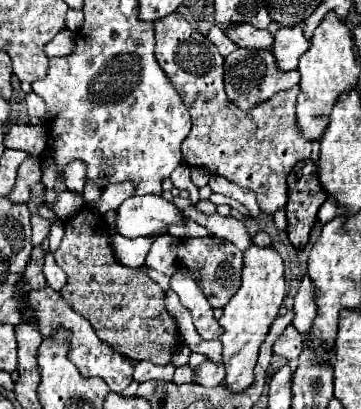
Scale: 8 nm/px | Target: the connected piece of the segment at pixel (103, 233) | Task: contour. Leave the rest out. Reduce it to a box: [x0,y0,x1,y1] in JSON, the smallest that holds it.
[54,207,182,365]

